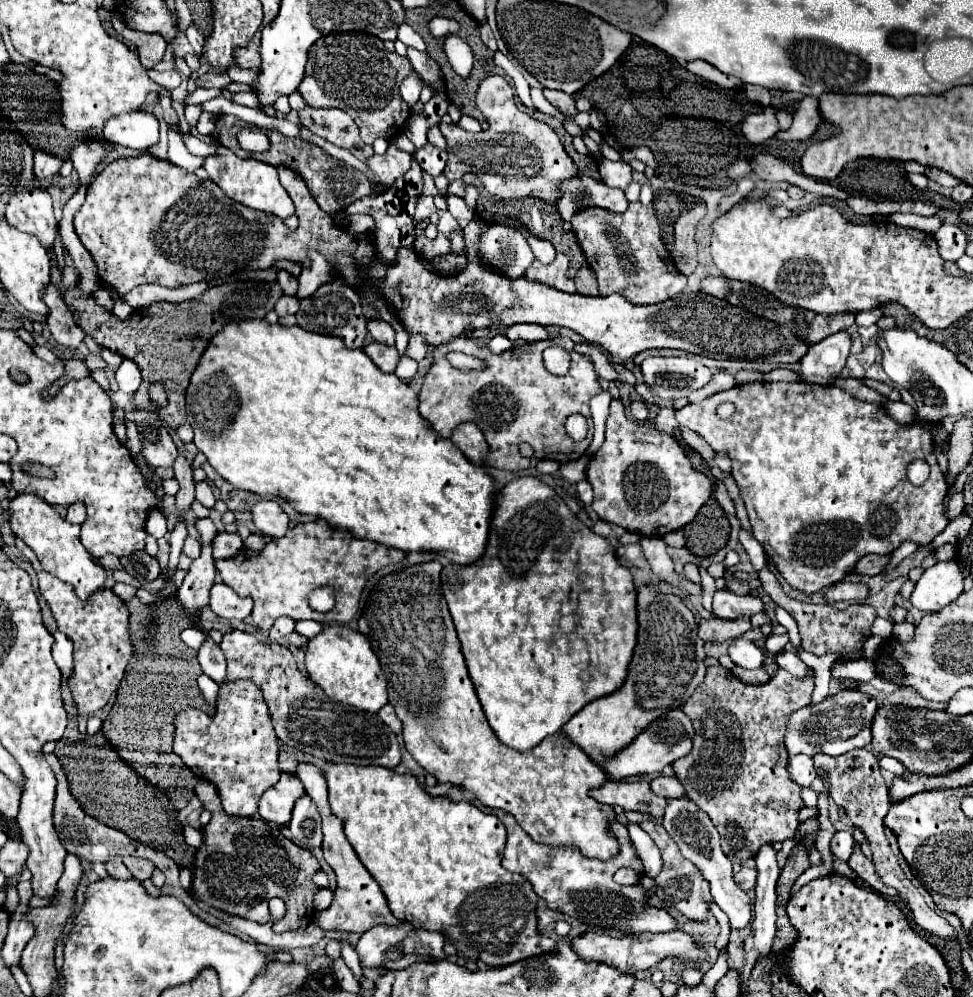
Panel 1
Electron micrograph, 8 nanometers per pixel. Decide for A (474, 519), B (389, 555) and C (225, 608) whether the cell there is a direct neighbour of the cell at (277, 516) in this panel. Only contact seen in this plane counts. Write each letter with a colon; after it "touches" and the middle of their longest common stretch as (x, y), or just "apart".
A: touches (268, 497)
B: touches (280, 536)
C: apart

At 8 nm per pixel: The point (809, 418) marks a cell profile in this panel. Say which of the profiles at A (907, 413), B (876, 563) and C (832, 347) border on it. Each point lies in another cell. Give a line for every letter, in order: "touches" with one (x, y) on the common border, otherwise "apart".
A: touches (895, 419)
B: touches (870, 554)
C: touches (815, 383)

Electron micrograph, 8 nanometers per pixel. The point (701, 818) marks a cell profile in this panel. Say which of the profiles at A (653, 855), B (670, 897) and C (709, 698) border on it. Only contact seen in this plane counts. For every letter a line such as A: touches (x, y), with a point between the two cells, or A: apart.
A: apart
B: touches (688, 859)
C: touches (713, 824)

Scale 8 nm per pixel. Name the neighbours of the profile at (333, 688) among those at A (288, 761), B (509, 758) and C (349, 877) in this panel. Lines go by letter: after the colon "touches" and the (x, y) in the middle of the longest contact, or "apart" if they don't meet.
A: apart
B: touches (378, 661)
C: apart

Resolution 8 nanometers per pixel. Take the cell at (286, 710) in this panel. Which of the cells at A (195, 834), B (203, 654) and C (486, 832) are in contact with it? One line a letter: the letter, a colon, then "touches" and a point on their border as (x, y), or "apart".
A: apart
B: touches (225, 660)
C: touches (360, 765)

